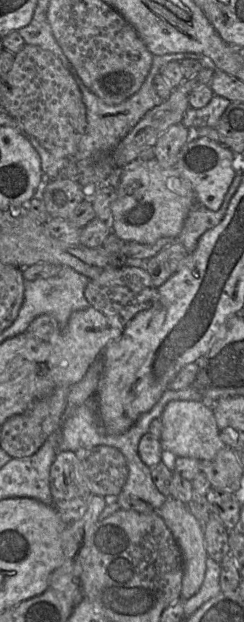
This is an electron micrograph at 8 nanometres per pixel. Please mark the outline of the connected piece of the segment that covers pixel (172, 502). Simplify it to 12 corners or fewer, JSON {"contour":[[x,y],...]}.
{"contour":[[167,497],[158,512],[183,556],[181,597],[199,591],[208,555],[204,527]]}

